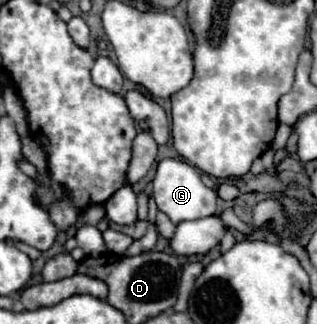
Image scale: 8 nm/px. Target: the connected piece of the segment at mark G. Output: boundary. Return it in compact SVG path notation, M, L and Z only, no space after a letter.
M163 159L159 163L153 179L153 195L159 211L163 211L175 225L181 221L201 219L217 213L217 193L203 185L201 175L197 173L195 167L177 159Z

